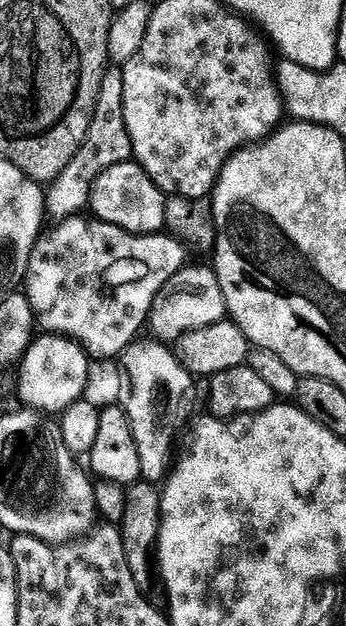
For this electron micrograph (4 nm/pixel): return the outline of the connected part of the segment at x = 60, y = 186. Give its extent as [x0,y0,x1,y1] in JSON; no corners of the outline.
[47,68,134,218]

